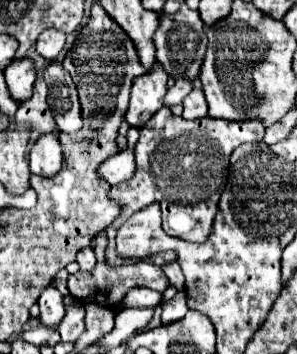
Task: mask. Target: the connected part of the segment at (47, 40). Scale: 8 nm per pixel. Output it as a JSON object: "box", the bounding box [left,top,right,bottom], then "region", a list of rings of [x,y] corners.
{"box":[37,28,65,60],"region":[[[49,28],[49,30],[43,30],[37,38],[37,52],[47,58],[47,60],[55,60],[59,56],[59,52],[63,50],[65,46],[65,34],[55,30],[55,28]]]}

